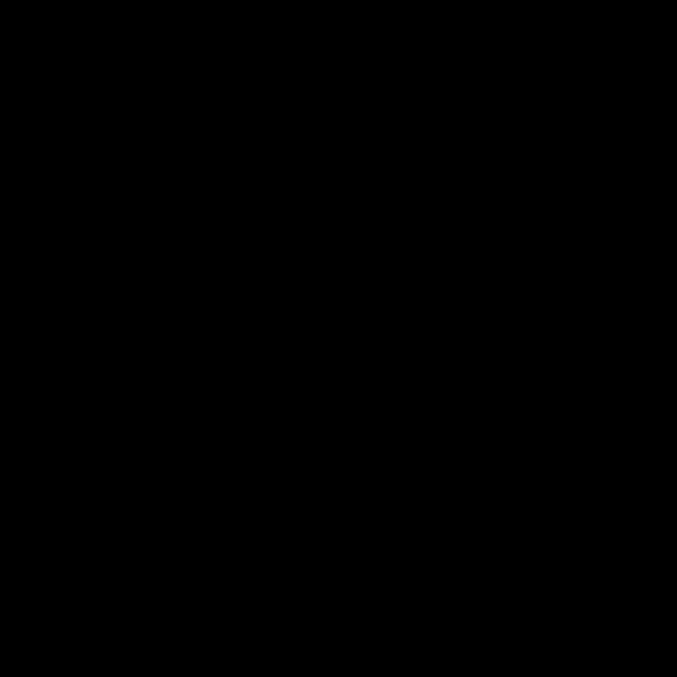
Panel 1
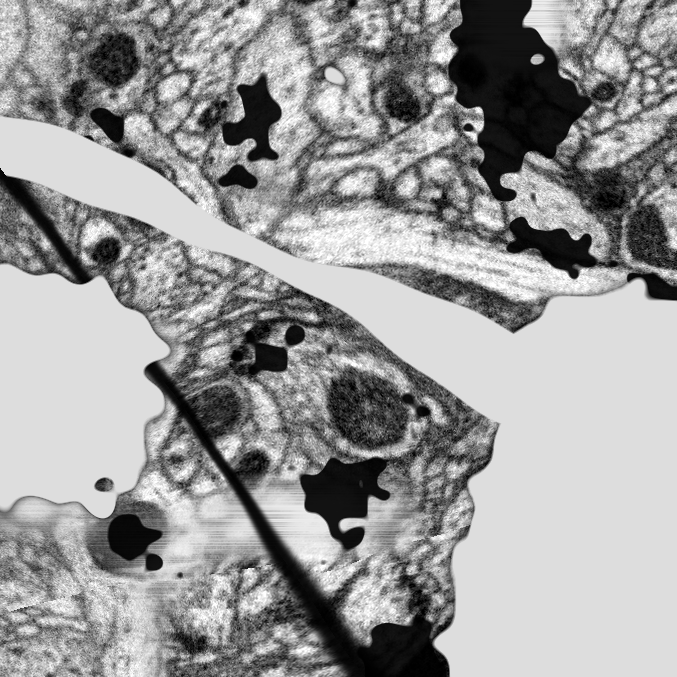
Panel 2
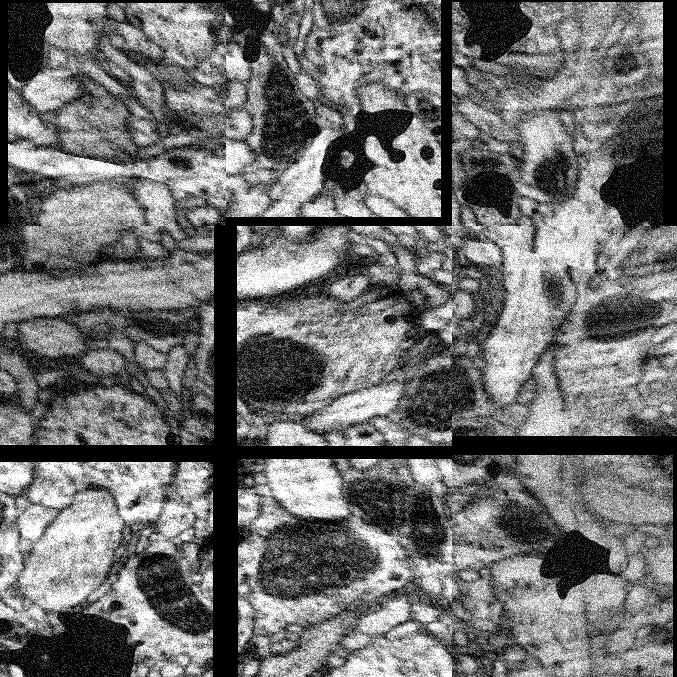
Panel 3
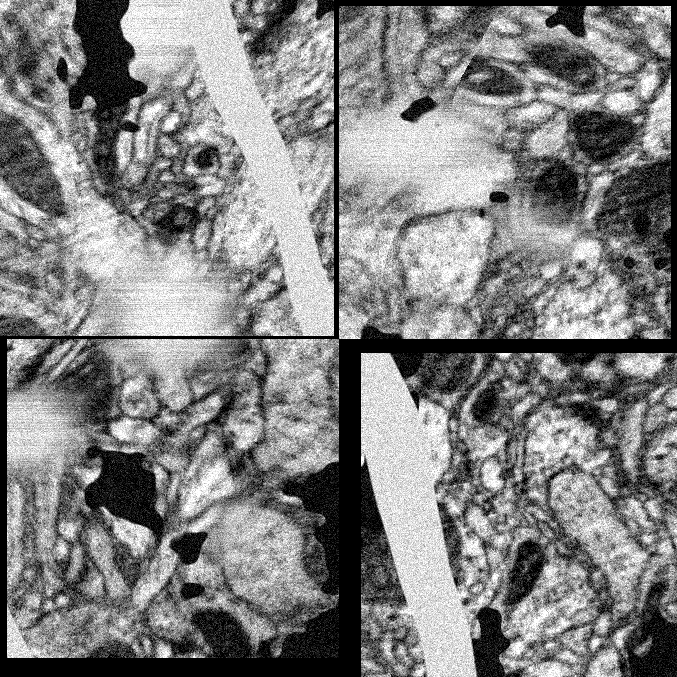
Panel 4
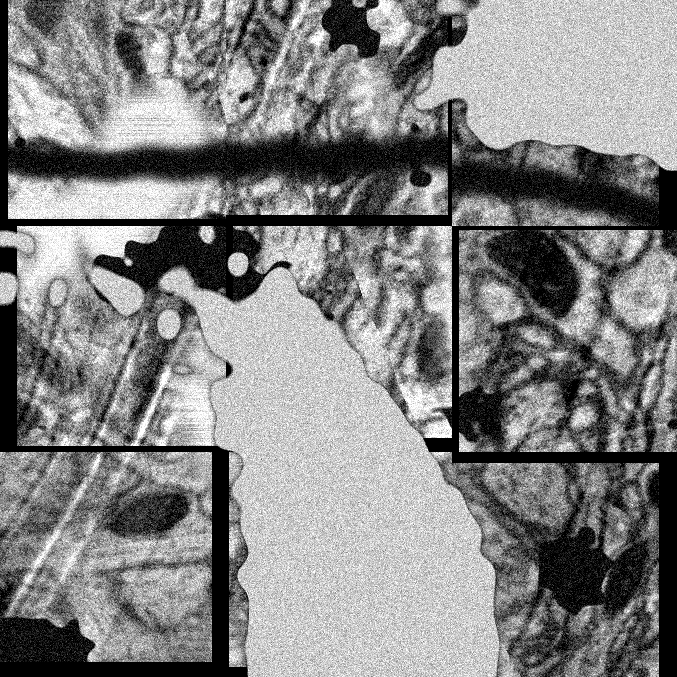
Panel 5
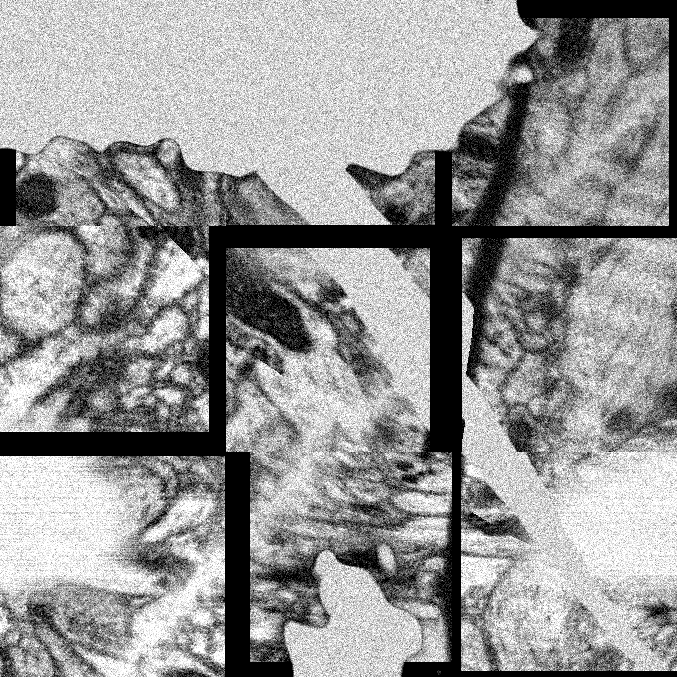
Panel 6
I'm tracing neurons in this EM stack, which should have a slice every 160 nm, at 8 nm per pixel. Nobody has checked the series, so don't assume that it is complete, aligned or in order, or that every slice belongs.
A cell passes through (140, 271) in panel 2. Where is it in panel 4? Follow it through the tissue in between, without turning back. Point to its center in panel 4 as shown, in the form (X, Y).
(179, 226)

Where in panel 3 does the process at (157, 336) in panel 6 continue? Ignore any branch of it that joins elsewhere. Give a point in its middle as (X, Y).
(108, 361)

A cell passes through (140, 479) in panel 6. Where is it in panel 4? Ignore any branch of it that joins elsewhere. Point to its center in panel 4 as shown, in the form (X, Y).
(580, 507)

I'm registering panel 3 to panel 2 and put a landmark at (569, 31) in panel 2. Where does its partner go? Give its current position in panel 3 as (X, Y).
(70, 12)

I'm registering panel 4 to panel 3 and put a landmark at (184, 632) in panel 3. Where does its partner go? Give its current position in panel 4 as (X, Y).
(507, 624)

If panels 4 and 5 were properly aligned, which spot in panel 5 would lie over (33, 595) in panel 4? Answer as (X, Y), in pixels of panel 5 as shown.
(321, 279)

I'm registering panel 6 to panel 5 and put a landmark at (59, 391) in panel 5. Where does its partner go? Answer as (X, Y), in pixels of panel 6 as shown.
(674, 409)

